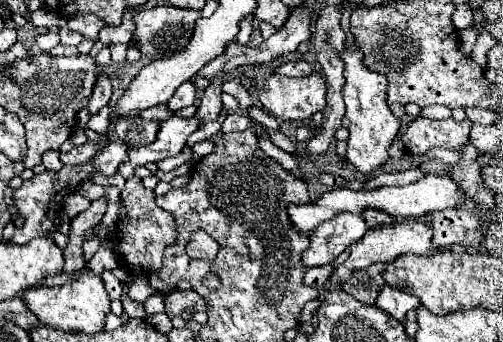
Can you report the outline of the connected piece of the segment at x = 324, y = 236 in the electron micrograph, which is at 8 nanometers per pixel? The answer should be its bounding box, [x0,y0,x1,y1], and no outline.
[303,209,395,267]

